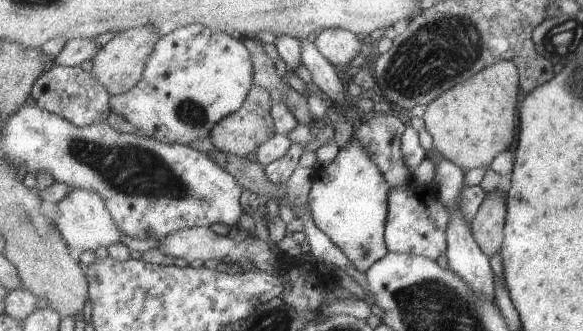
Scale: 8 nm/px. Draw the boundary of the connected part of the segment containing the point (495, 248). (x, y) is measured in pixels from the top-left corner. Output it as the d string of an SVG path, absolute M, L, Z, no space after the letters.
M488 193L480 213L472 222L473 233L482 249L491 257L503 248L508 223L508 194Z

